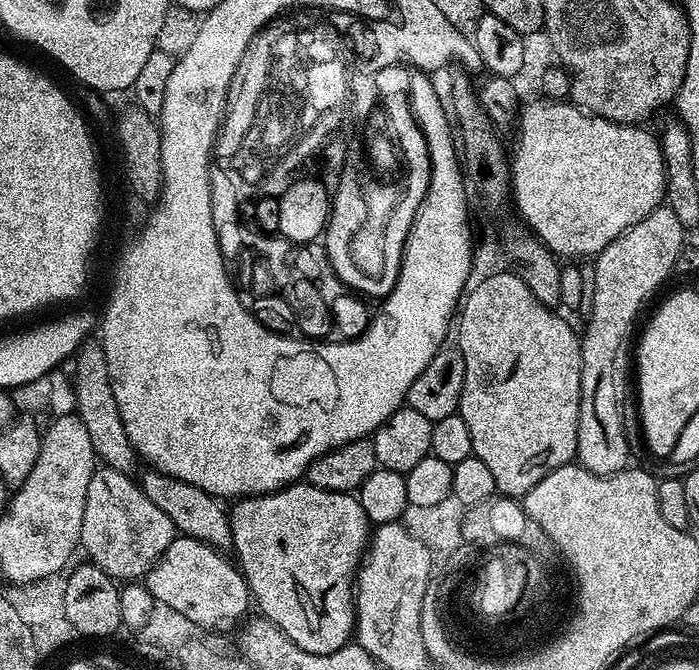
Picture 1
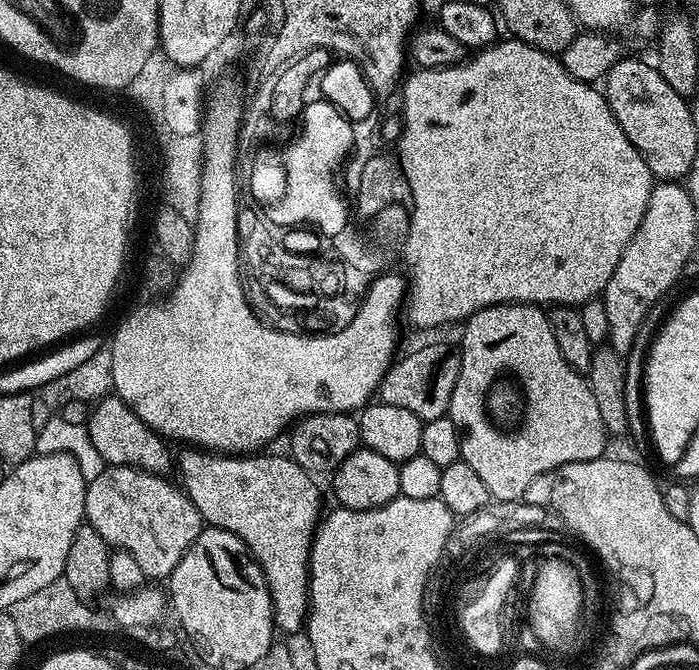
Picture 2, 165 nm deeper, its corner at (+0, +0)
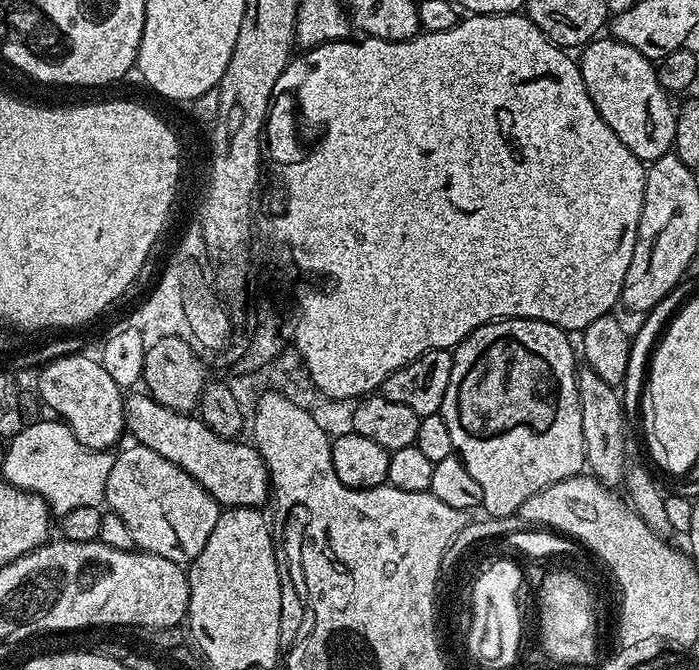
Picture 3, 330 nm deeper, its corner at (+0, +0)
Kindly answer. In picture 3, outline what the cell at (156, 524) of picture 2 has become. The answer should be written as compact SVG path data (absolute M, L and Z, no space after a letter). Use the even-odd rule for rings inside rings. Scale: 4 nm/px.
M138 443L131 447L121 447L115 453L104 504L126 522L139 551L187 566L202 554L202 546L206 546L206 538L210 538L222 506L186 470L162 458L162 454Z

